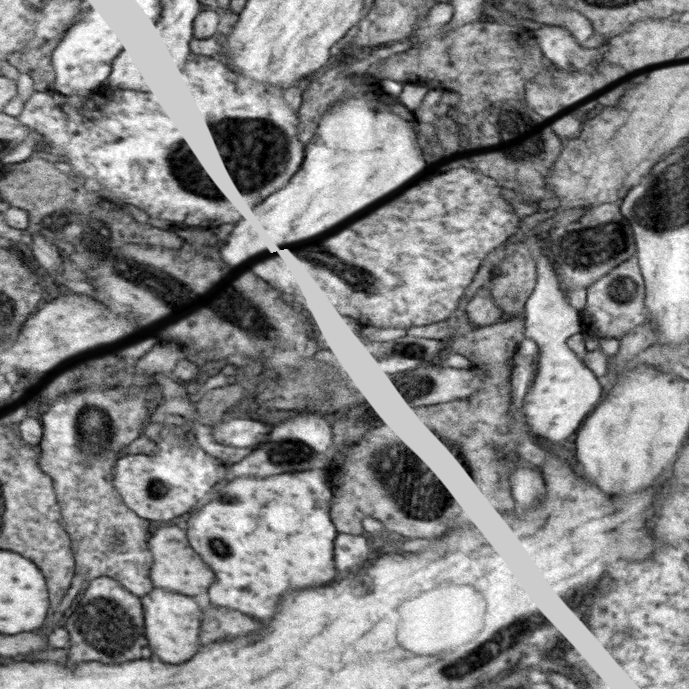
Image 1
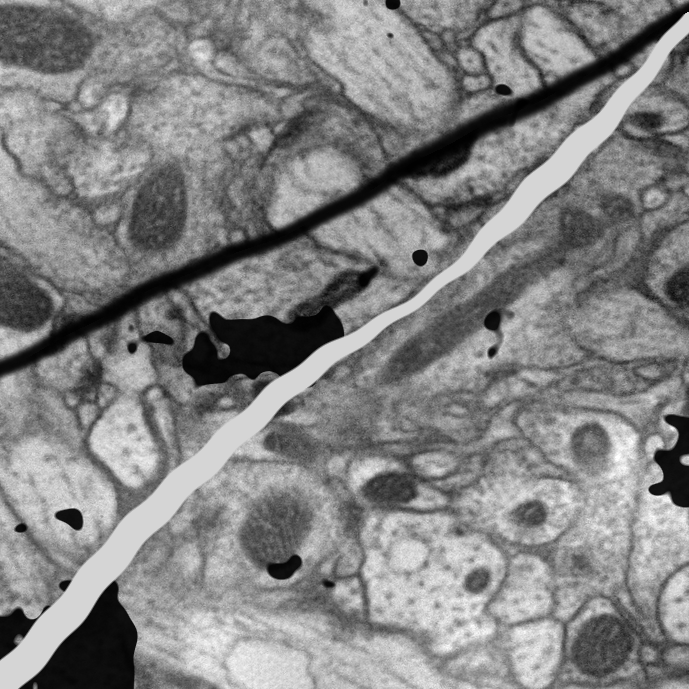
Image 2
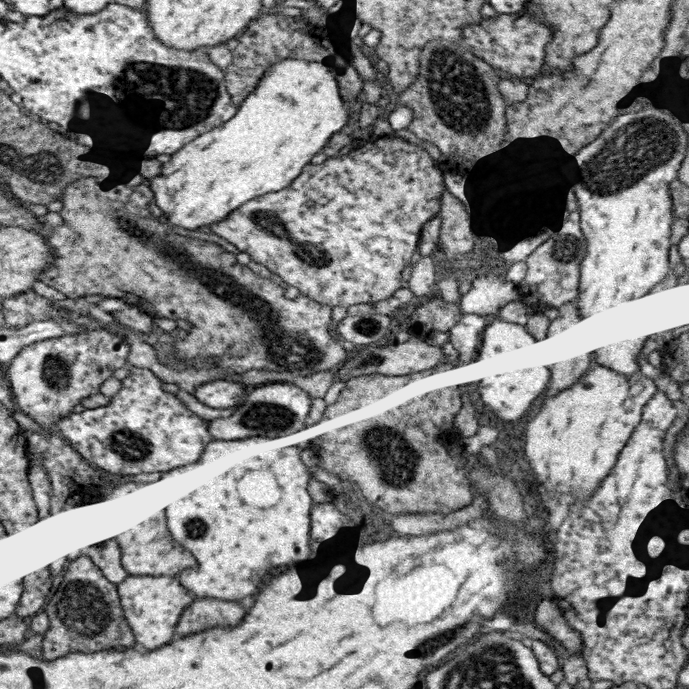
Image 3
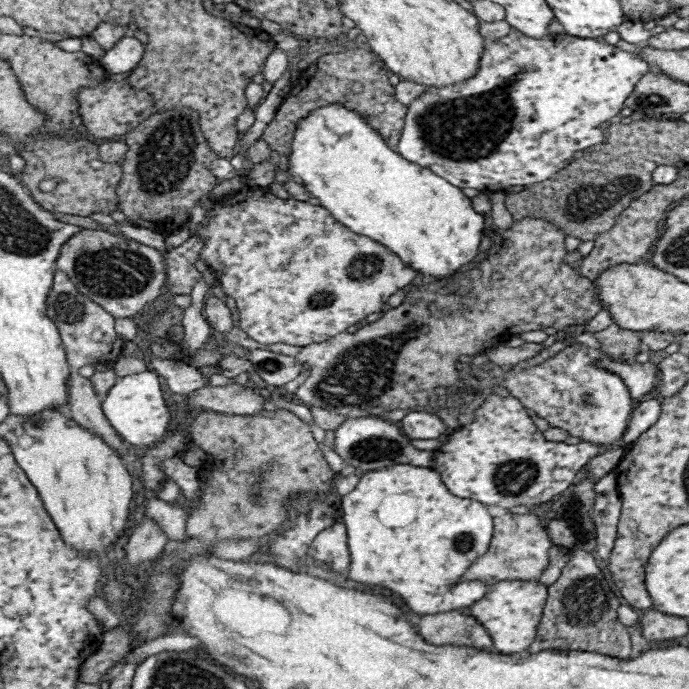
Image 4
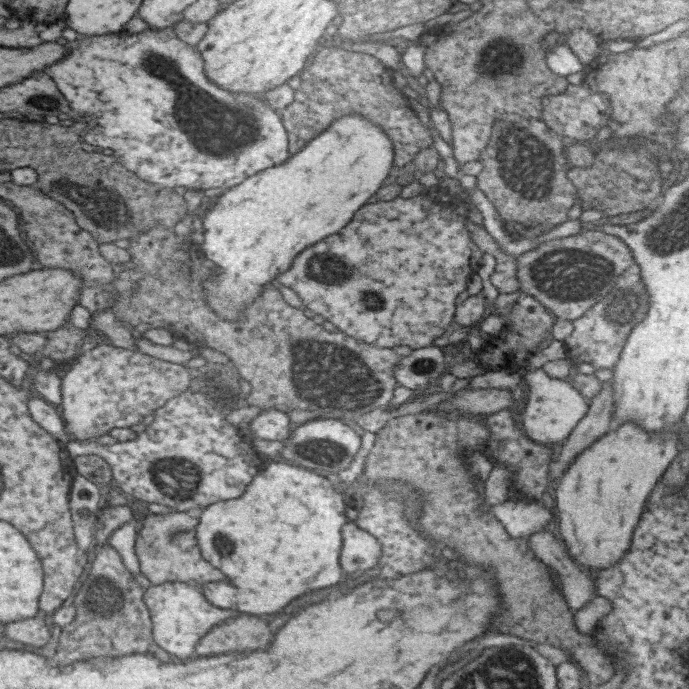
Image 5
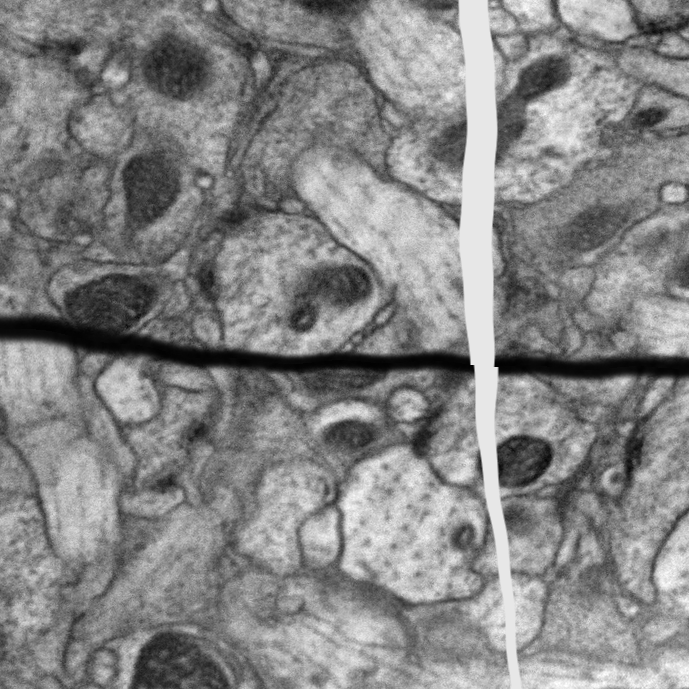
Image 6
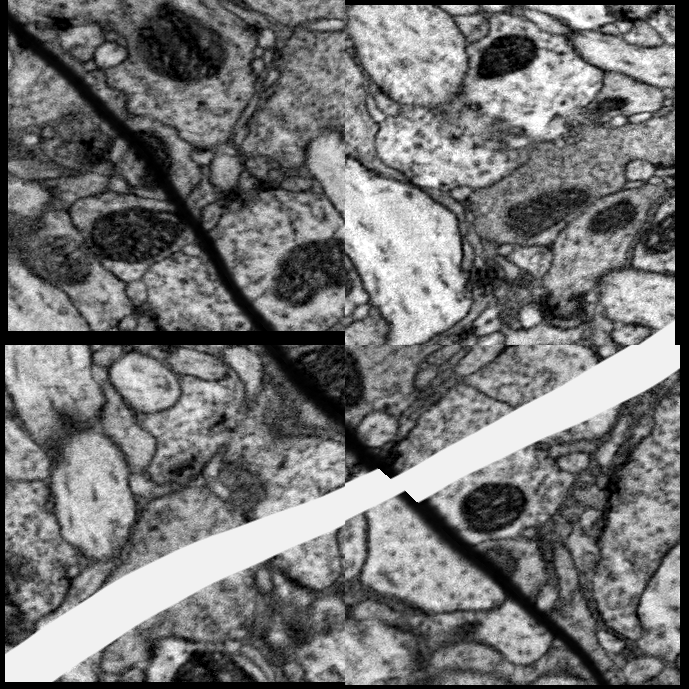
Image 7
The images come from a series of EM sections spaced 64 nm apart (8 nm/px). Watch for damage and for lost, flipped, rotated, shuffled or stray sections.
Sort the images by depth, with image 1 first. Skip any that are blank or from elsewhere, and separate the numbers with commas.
1, 2, 3, 4, 5, 6, 7

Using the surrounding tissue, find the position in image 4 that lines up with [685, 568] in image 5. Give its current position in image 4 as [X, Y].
[3, 568]

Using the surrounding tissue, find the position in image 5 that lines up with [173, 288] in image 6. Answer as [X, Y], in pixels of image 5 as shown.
[506, 266]

